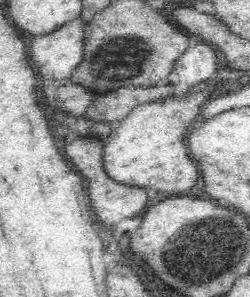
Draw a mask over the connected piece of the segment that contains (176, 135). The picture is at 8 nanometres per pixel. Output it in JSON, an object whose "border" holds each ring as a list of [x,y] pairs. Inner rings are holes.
{"border":[[[217,79],[200,82],[178,94],[161,96],[133,107],[104,140],[103,159],[107,173],[127,185],[153,187],[161,192],[180,194],[179,191],[193,187],[199,179],[201,165],[191,156],[187,129],[199,119],[205,104],[225,84]]]}

